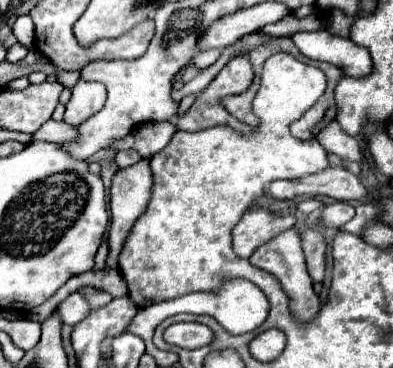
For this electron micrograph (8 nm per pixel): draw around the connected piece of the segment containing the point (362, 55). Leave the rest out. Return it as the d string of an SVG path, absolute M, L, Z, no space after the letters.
M326 34L326 44L318 46L318 42L314 42L312 48L300 48L300 52L310 58L310 60L322 60L322 62L330 62L334 66L338 66L346 76L356 76L362 78L366 74L370 74L372 70L372 60L366 48L354 44L348 38L340 38L336 36L336 40L328 40L330 34Z

